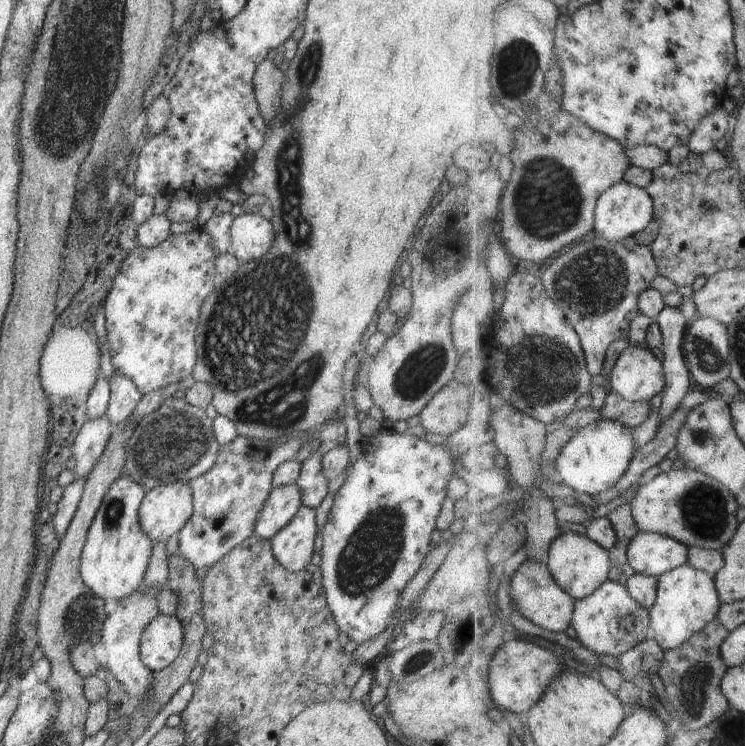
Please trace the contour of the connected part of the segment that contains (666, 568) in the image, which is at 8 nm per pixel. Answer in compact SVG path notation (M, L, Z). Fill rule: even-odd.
M640 531L628 554L629 564L636 573L660 578L689 563L690 547L660 533Z

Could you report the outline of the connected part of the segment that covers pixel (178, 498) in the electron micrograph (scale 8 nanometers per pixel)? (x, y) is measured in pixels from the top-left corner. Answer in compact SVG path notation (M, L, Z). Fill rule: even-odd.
M186 481L158 484L147 491L138 511L142 532L152 542L166 542L184 528L193 513L192 490Z

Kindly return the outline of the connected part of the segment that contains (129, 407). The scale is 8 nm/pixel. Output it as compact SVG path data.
M116 370L110 379L109 388L109 403L105 414L108 422L114 428L120 422L124 422L126 418L130 418L136 405L140 402L142 394L128 376L124 376Z

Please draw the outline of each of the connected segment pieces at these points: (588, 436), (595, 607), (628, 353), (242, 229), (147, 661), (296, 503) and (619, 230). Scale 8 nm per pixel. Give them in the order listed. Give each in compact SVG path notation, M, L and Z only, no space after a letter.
M600 419L588 428L581 428L564 447L557 465L563 481L582 494L596 497L612 490L628 472L636 453L634 432L622 422Z
M607 581L594 594L577 601L573 621L577 638L598 654L622 656L653 636L651 612L640 604L628 587Z
M631 342L611 374L612 390L630 402L650 403L668 388L665 364L652 350Z
M258 212L244 213L234 219L230 228L229 251L242 265L262 258L274 244L274 228Z
M158 614L148 622L140 636L140 658L144 666L152 672L168 668L178 658L183 640L179 618Z
M296 482L280 488L272 487L264 508L256 518L253 534L262 540L270 541L292 520L301 506L302 492Z
M622 181L610 187L610 190L600 198L596 213L595 234L612 242L620 242L620 240L626 240L628 236L635 237L639 232L647 230L656 218L655 201L648 190L640 188L638 184Z

